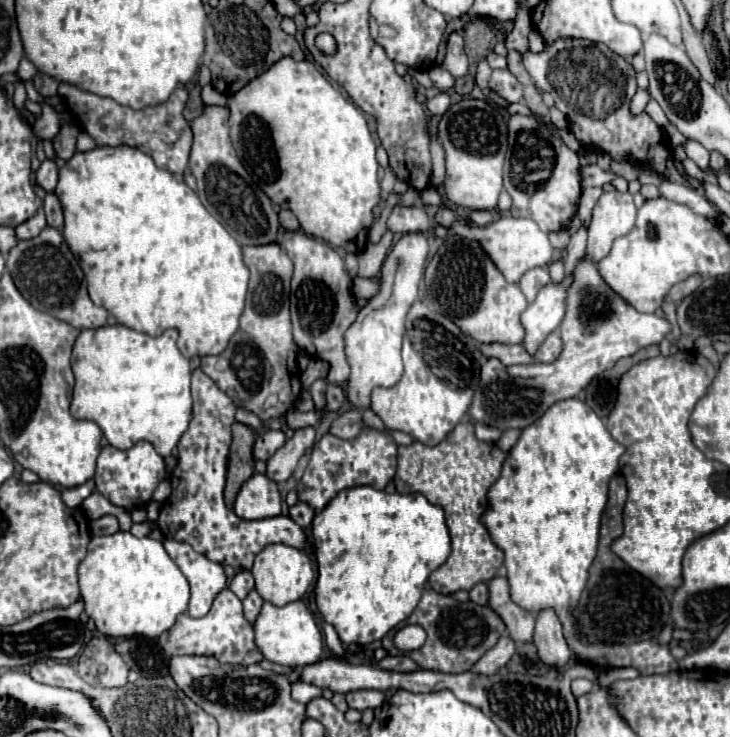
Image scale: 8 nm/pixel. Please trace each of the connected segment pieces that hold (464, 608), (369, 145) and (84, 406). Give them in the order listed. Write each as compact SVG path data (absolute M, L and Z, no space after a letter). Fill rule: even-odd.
M426 588L422 592L420 602L406 620L406 624L420 624L428 632L426 644L420 650L410 652L408 656L414 658L416 664L424 670L452 672L452 674L470 670L490 648L494 648L498 638L506 632L502 618L490 606L480 606L474 602L458 602L452 596L440 594L432 588Z
M290 56L274 62L266 72L230 96L228 108L232 112L230 138L234 150L272 204L290 208L306 234L322 238L336 248L346 248L348 252L360 252L366 246L368 228L374 220L372 208L380 202L376 144L364 112L332 86L312 62L298 62Z
M122 324L82 330L72 348L76 378L70 402L72 416L96 422L114 448L126 450L146 440L166 458L186 432L192 414L192 370L178 350L176 338L178 330L174 328L156 338Z

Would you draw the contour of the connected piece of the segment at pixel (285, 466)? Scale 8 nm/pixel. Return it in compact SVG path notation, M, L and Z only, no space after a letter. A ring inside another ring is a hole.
M312 426L294 430L294 436L288 438L286 444L268 460L266 476L270 476L274 482L286 482L292 476L298 460L315 444L315 438L316 430Z

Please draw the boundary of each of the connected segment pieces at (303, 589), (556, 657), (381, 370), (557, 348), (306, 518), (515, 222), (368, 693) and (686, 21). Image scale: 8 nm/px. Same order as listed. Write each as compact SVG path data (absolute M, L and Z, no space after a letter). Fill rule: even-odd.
M270 544L256 556L252 566L252 576L256 580L258 594L266 602L272 602L274 606L286 606L290 602L300 600L308 592L308 588L314 582L314 564L304 550L286 544Z
M544 608L536 614L534 644L538 648L538 656L546 664L554 664L556 668L560 668L570 660L572 652L562 634L562 624L552 608Z
M404 234L388 252L382 270L380 270L380 288L378 292L360 308L356 322L344 332L344 350L346 360L352 368L348 382L348 400L356 408L370 406L370 394L376 386L390 388L402 378L402 336L404 320L410 306L418 298L418 284L424 276L424 264L428 256L428 242L424 234Z
M550 332L548 338L544 340L544 344L538 348L538 352L534 354L536 362L554 362L562 352L562 340L560 340L560 332Z
M298 502L296 506L292 506L292 508L290 508L290 518L292 518L298 526L306 528L306 526L310 526L310 524L312 524L314 510L312 510L306 502Z
M502 216L488 226L464 226L454 222L451 230L454 234L476 240L508 282L518 282L524 272L536 266L548 266L554 260L554 248L550 246L548 234L544 234L530 218Z
M354 690L346 694L346 702L350 708L356 710L366 710L366 708L378 708L384 704L384 694L378 690Z
M680 8L680 18L682 18L682 38L684 38L684 48L686 48L686 54L690 56L692 64L700 70L702 78L706 78L710 84L714 84L714 70L712 70L712 64L708 60L708 54L702 46L702 40L700 36L694 32L692 24L690 24L690 18L686 14L684 8Z

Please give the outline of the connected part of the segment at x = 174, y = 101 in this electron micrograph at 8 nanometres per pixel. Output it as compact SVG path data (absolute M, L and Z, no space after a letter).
M60 84L60 86L58 86L58 96L64 100L66 110L76 118L76 122L80 120L82 128L94 138L96 146L120 146L120 144L128 144L128 146L146 150L146 152L154 158L154 164L156 164L158 168L162 168L162 170L168 170L168 172L172 172L172 174L182 174L182 172L186 172L186 168L188 168L190 144L192 144L190 126L188 126L188 122L186 122L184 116L182 116L182 110L184 110L184 104L186 104L186 98L188 98L188 92L186 92L186 90L174 90L172 96L170 96L164 104L148 106L148 108L142 108L142 110L132 110L132 108L128 108L128 106L122 106L122 104L114 102L112 98L96 96L96 94L92 94L92 92L80 90L80 88L72 86L72 84Z

